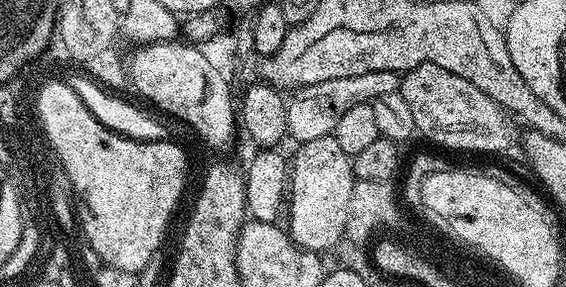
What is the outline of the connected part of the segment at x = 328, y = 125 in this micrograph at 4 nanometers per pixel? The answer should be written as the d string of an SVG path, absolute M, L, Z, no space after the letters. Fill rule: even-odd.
M378 70L370 74L350 74L350 78L326 78L326 82L314 82L299 89L296 96L287 101L288 136L296 142L305 144L314 138L331 136L338 126L338 118L353 106L371 104L380 96L400 91L401 77L390 70Z

